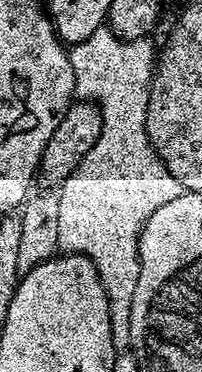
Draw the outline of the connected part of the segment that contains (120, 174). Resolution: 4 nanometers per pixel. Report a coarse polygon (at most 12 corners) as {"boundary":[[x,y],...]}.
{"boundary":[[151,38],[71,44],[102,133],[59,188],[60,251],[86,255],[112,343],[132,347],[140,234],[183,195],[144,128]]}

